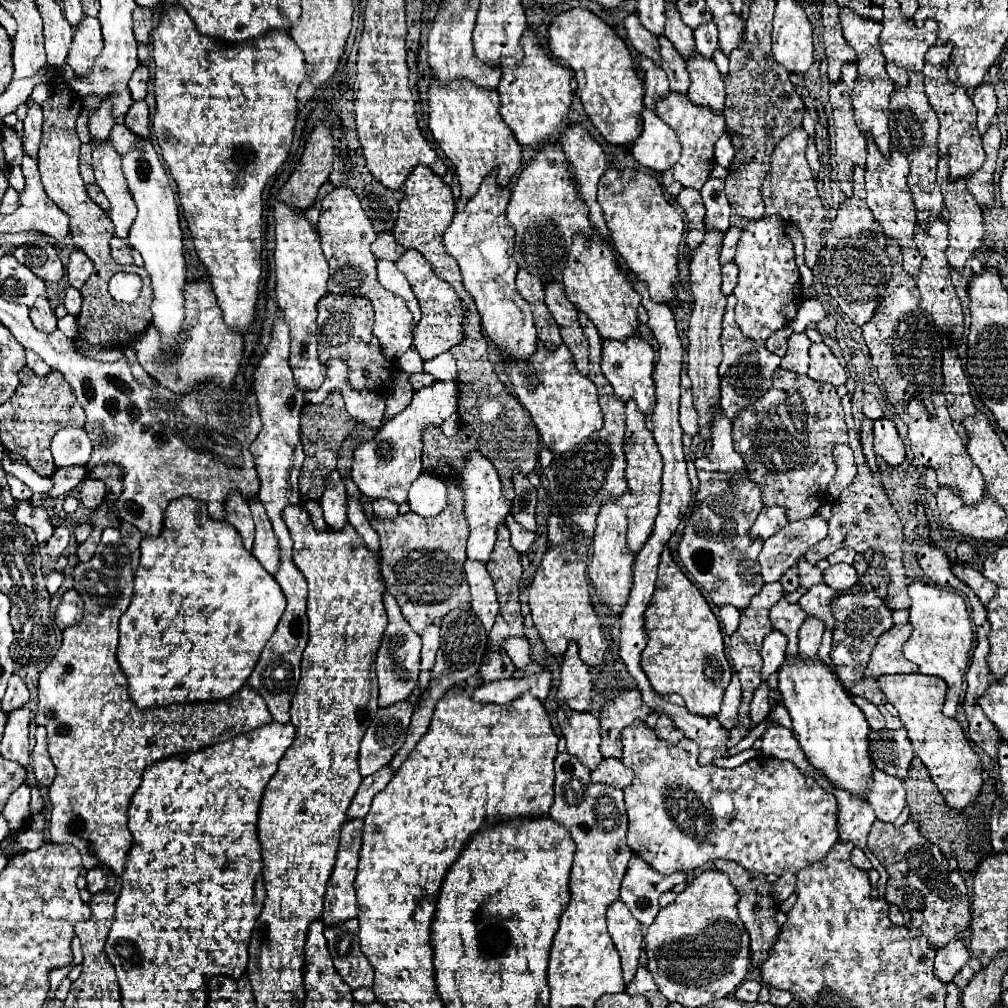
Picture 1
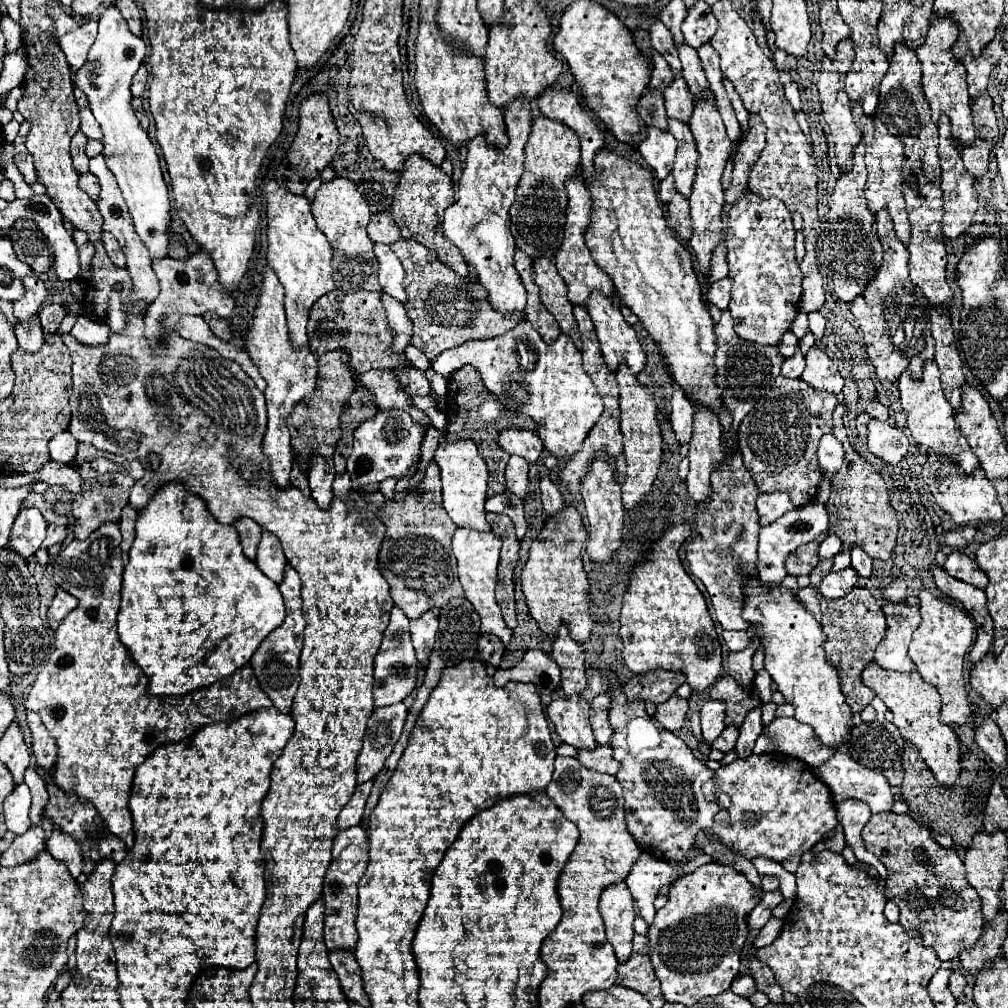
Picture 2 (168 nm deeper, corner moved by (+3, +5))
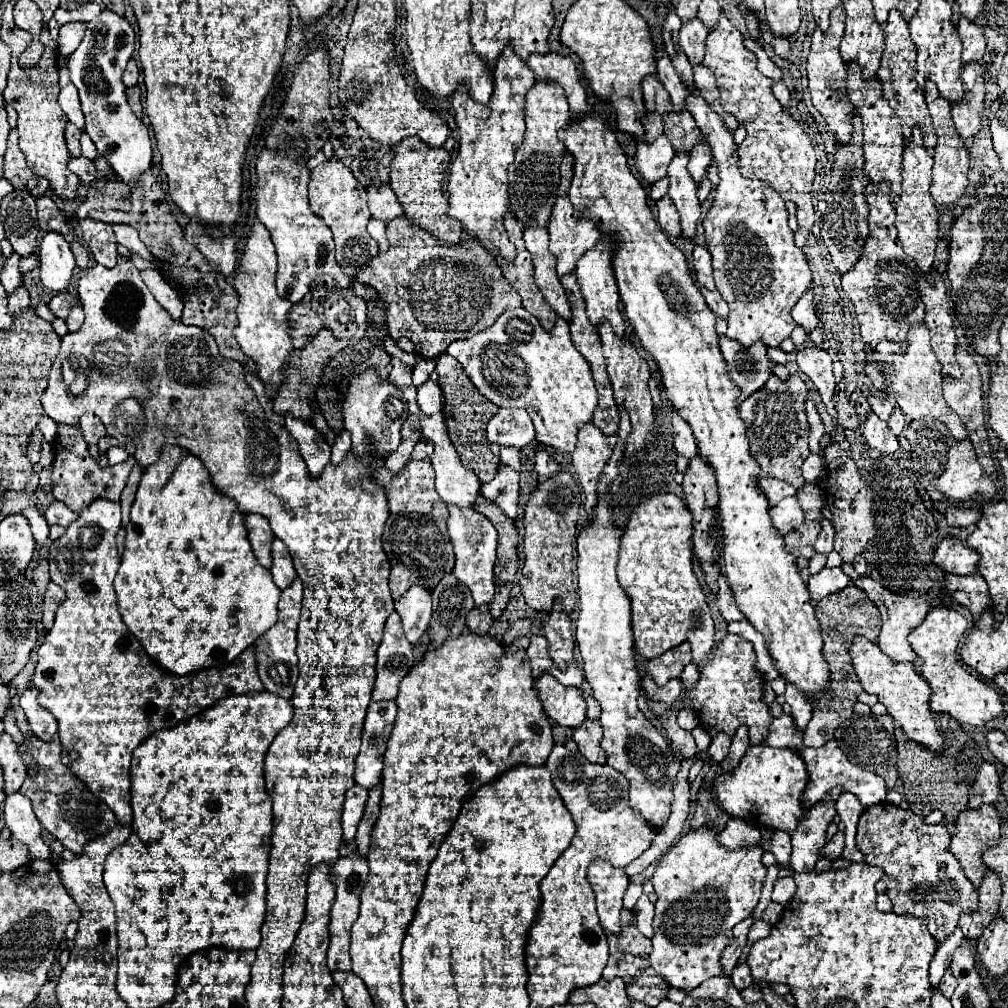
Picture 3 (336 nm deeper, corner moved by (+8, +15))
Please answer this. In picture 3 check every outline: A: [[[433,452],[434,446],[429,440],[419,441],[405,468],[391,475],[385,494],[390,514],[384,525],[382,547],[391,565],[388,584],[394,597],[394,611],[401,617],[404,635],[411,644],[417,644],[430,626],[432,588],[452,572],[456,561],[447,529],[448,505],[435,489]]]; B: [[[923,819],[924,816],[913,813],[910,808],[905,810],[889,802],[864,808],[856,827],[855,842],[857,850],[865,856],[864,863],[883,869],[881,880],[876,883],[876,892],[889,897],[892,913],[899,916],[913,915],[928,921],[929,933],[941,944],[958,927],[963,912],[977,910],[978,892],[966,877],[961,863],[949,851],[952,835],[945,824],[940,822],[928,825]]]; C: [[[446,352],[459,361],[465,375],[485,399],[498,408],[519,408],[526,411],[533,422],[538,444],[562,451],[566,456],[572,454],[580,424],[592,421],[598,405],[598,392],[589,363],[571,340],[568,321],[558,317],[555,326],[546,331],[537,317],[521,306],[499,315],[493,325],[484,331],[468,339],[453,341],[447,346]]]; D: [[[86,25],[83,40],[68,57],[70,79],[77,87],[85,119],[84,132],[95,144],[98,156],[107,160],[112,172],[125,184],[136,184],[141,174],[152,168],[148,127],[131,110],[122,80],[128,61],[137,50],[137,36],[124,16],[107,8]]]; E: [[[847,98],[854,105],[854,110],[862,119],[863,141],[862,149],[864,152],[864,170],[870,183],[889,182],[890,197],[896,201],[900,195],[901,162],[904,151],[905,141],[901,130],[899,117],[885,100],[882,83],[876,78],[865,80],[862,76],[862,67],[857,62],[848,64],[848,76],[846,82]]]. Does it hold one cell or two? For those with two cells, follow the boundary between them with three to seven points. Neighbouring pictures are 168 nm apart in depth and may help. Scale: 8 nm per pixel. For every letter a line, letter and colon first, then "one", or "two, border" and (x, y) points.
A: two, border (430, 591), (423, 585), (414, 584), (394, 599)
B: one
C: one
D: one
E: one

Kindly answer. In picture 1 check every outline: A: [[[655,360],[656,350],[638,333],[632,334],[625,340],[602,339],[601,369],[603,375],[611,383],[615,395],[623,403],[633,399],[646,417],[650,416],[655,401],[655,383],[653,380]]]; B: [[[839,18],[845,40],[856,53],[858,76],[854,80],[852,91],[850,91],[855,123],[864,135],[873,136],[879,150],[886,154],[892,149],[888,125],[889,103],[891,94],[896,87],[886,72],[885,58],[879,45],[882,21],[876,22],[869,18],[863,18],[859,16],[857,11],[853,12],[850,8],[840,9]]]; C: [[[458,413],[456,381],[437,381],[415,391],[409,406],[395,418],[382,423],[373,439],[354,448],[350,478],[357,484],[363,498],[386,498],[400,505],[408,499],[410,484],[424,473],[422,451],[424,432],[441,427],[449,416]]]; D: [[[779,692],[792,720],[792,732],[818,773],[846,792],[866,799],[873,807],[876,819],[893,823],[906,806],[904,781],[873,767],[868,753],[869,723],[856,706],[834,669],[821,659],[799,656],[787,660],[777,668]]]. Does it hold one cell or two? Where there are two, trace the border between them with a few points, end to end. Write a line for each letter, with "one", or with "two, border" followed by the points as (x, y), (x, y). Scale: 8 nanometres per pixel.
A: one
B: one
C: one
D: two, border (876, 769), (871, 774), (871, 783), (865, 793), (866, 798)

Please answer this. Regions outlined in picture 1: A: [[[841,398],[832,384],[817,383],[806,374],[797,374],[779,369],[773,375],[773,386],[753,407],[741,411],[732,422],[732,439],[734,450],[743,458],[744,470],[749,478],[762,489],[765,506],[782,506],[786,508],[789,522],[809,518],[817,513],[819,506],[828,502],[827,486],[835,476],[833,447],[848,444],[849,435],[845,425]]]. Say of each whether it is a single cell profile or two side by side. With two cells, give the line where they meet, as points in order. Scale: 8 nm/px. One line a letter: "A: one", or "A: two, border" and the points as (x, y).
A: one

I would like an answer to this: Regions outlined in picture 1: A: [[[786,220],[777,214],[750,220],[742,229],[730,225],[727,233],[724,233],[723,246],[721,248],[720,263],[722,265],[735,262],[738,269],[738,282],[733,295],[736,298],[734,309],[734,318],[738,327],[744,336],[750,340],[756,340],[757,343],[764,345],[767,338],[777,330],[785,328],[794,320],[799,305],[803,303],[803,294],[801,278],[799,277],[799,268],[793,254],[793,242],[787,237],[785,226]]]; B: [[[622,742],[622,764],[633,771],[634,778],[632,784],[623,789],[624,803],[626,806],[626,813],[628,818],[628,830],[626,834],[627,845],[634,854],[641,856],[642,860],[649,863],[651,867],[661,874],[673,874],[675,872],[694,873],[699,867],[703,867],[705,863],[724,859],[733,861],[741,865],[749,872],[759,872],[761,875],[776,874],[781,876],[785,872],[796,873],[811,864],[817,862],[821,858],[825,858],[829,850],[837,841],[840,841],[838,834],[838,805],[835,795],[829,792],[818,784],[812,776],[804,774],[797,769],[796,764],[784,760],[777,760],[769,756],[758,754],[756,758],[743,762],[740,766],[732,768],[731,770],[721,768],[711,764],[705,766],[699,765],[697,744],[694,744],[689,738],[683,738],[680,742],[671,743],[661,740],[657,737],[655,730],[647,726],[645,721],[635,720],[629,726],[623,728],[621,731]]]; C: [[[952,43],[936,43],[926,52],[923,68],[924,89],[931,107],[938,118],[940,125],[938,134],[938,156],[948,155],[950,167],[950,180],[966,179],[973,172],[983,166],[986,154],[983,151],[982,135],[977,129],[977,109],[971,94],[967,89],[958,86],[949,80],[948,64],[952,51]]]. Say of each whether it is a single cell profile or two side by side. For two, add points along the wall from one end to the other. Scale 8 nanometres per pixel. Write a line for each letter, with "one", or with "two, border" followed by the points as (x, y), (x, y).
A: two, border (742, 229), (736, 241), (734, 261)
B: one
C: one

